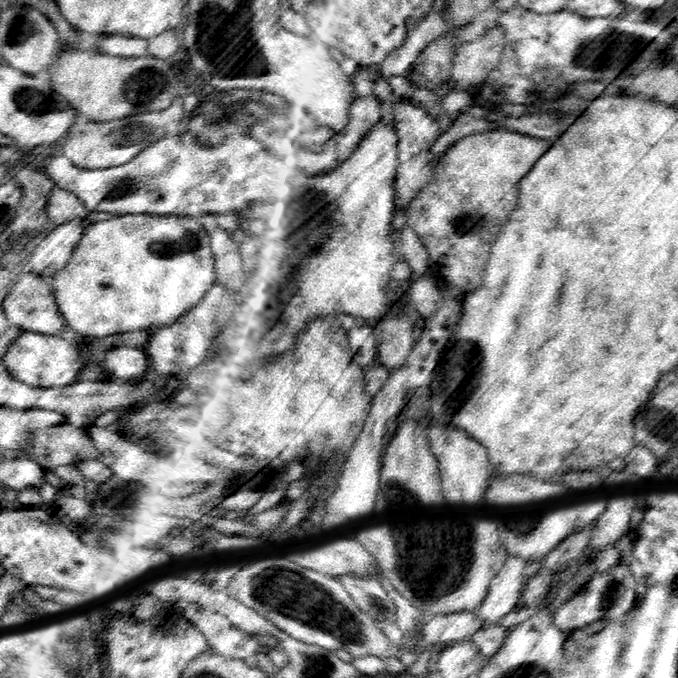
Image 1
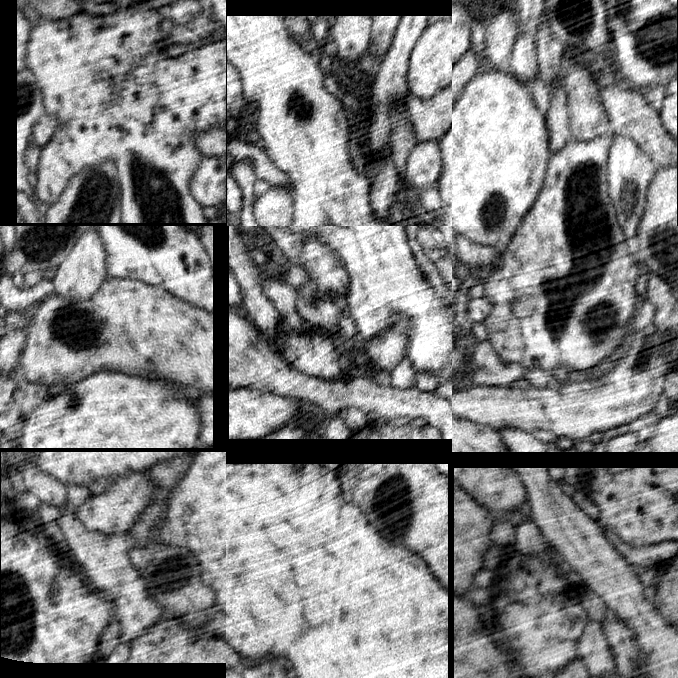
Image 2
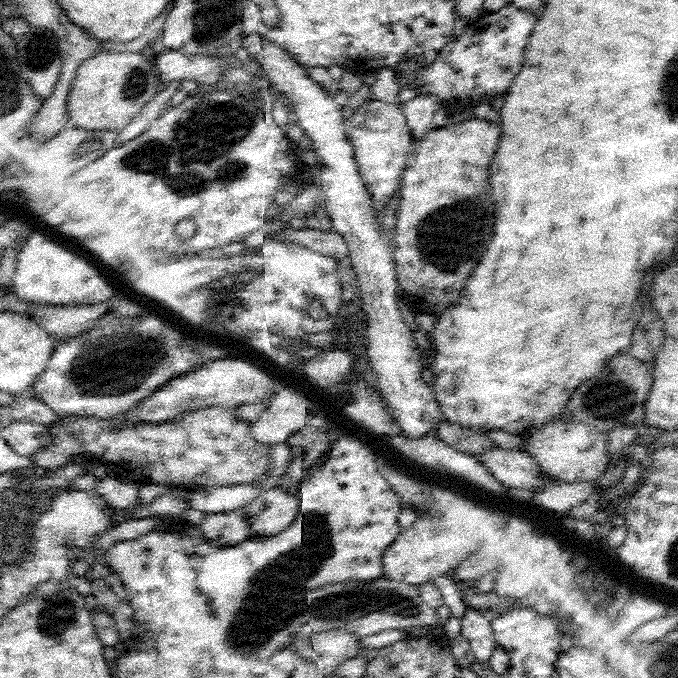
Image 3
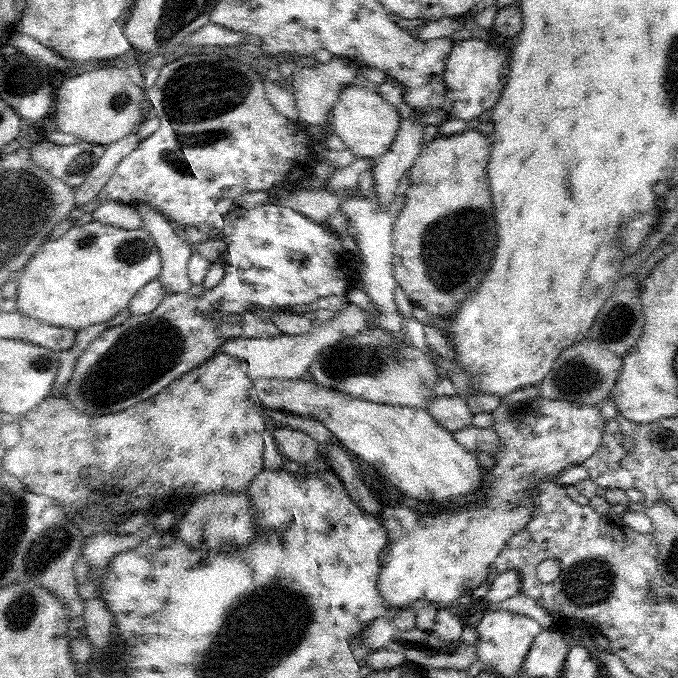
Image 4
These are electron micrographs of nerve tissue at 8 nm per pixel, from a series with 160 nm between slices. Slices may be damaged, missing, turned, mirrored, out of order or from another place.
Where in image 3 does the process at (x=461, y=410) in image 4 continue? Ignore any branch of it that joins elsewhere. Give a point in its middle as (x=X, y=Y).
(x=458, y=438)

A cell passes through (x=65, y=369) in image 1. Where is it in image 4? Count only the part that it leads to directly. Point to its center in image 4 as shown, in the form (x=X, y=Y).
(x=18, y=377)

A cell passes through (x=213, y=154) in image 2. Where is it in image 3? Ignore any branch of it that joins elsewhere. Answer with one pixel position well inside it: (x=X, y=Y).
(x=228, y=528)

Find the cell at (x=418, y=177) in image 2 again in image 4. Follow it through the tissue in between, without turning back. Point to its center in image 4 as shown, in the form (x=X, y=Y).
(x=149, y=299)

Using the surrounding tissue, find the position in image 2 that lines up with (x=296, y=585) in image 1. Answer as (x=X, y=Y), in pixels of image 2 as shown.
(x=100, y=200)

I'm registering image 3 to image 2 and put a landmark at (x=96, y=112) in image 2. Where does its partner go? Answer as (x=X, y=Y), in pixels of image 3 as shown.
(x=223, y=677)

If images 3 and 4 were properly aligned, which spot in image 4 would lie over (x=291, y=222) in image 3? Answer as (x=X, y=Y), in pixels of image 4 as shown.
(x=294, y=204)

